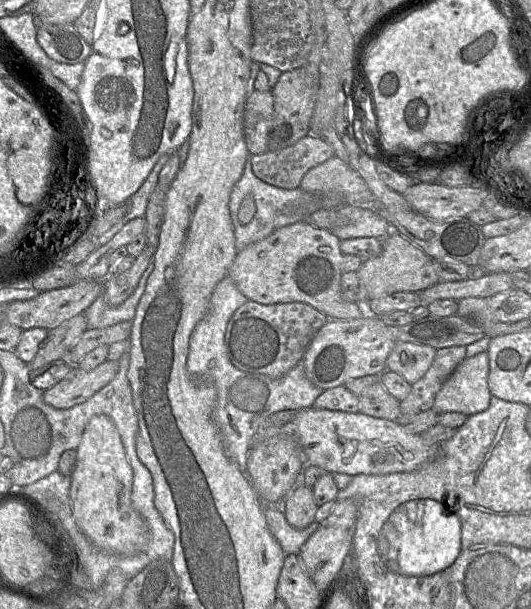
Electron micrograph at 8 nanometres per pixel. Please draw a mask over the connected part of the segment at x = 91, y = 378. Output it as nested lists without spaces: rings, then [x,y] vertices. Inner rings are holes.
[[[107,360],[91,371],[77,366],[52,388],[45,390],[43,400],[56,409],[70,409],[84,403],[116,376],[118,361]]]

